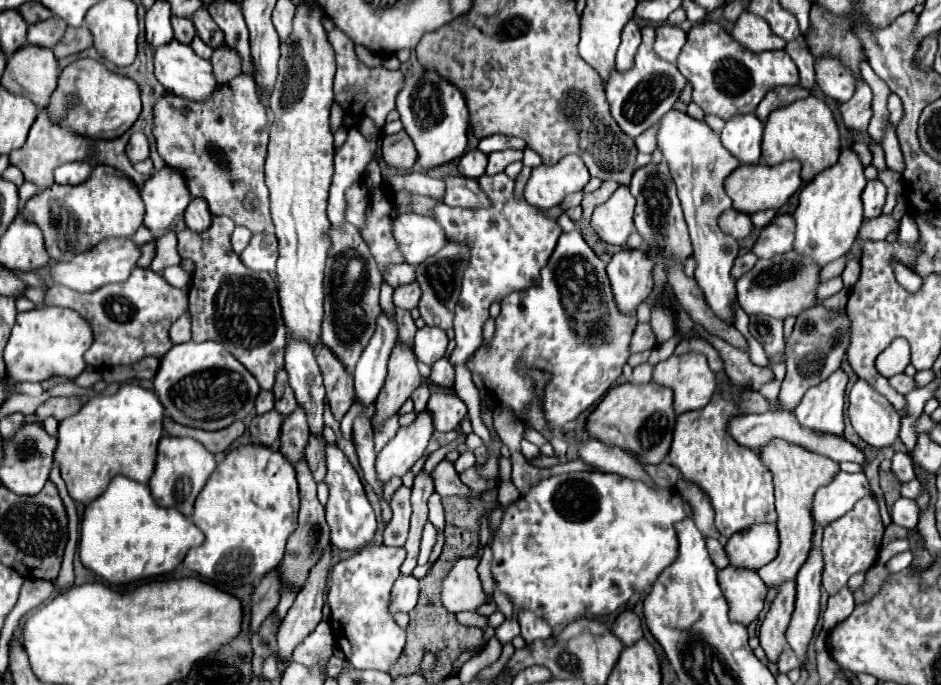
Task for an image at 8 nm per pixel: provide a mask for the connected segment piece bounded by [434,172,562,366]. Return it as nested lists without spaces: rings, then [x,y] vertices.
[[[504,172],[494,176],[486,174],[478,182],[492,200],[490,208],[454,210],[444,202],[438,202],[434,210],[434,216],[438,224],[442,224],[446,238],[470,246],[470,264],[464,272],[462,294],[454,310],[456,348],[448,358],[452,364],[462,366],[482,346],[482,326],[488,320],[490,304],[502,302],[512,292],[520,292],[532,288],[534,284],[540,284],[540,270],[548,264],[548,258],[556,248],[558,236],[562,234],[554,218],[546,218],[524,198],[514,198],[514,180],[510,180]]]

